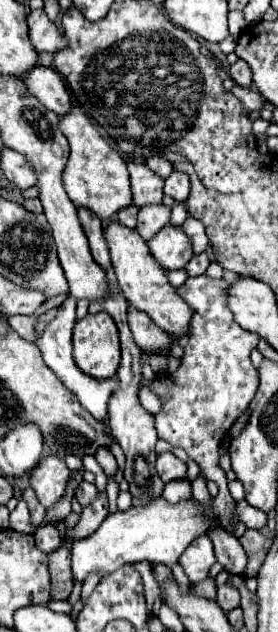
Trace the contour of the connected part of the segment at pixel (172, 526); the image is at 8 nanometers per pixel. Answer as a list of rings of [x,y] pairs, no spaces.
[[[163,496],[143,504],[129,508],[127,512],[109,514],[97,532],[85,540],[75,540],[71,544],[73,552],[73,576],[75,580],[85,580],[89,572],[101,570],[103,576],[115,572],[127,562],[147,560],[147,562],[163,562],[173,566],[181,552],[197,538],[207,534],[213,526],[223,526],[213,506],[205,506],[195,498],[183,500],[183,504],[169,504]]]

